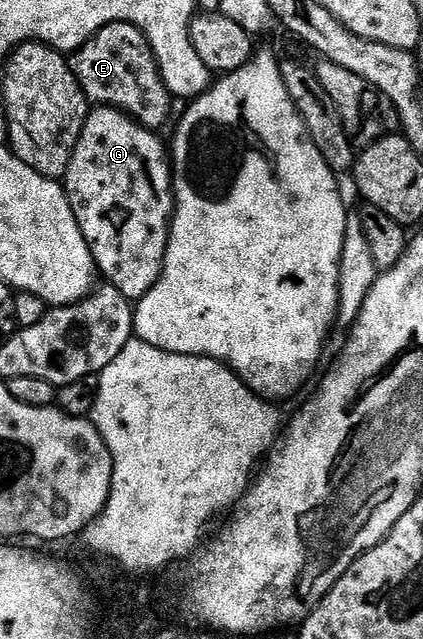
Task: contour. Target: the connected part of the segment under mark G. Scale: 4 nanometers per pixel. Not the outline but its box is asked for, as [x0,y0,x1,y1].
[61,106,173,300]

